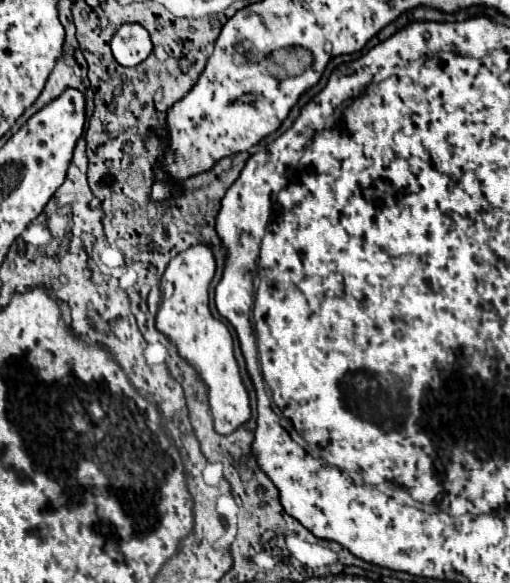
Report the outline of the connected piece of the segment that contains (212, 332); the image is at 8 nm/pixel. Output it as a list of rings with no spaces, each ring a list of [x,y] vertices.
[[[195,245],[189,247],[187,251],[179,253],[177,257],[173,257],[163,273],[163,277],[167,281],[173,283],[175,291],[169,299],[161,301],[159,313],[157,313],[157,329],[167,335],[167,339],[177,347],[177,353],[191,365],[197,369],[199,379],[207,385],[209,389],[209,407],[211,407],[211,417],[213,417],[213,427],[217,433],[221,435],[229,435],[233,433],[239,425],[243,425],[245,421],[249,421],[251,417],[251,407],[249,407],[249,395],[247,389],[241,383],[241,375],[239,375],[239,367],[237,361],[233,357],[233,339],[229,329],[217,321],[211,313],[209,313],[209,283],[215,275],[215,257],[211,253],[209,247],[205,245]]]

